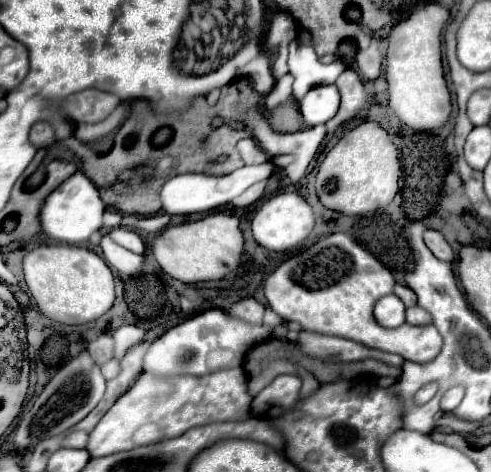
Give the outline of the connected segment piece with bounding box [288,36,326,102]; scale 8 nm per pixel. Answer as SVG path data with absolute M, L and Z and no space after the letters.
M304 36L304 40L294 40L290 46L290 54L288 54L288 68L290 74L294 74L296 82L294 82L294 98L296 102L300 102L300 98L304 98L304 94L318 84L326 84L320 80L320 74L324 74L318 56L314 52L314 46L310 42L308 36Z

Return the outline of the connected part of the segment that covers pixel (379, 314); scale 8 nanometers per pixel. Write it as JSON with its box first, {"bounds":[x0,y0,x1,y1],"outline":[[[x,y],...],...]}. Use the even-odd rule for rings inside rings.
{"bounds":[374,294,406,328],"outline":[[[390,294],[376,302],[374,316],[376,316],[376,322],[384,328],[398,328],[406,322],[406,306],[404,302],[400,302],[400,298]]]}

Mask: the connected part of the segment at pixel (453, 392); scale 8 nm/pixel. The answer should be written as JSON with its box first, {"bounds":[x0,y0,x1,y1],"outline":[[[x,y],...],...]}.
{"bounds":[442,386,464,412],"outline":[[[454,386],[450,388],[446,394],[444,394],[444,400],[442,400],[442,412],[452,412],[464,398],[464,388],[462,386]]]}

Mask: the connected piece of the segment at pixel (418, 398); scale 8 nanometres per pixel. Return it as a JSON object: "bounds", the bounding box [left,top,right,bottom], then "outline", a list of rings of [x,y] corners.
{"bounds":[414,384,438,404],"outline":[[[426,384],[426,386],[422,386],[416,394],[414,394],[414,402],[416,404],[426,404],[434,394],[436,394],[436,390],[438,390],[438,384]]]}

